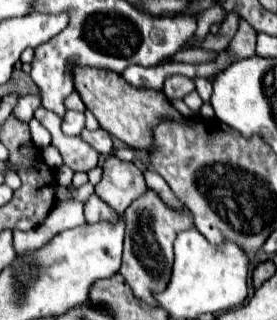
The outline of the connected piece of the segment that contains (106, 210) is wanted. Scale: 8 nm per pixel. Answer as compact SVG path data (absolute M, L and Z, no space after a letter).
M92 194L86 204L84 204L84 218L86 222L94 222L94 220L114 220L114 210L102 202L96 194Z

